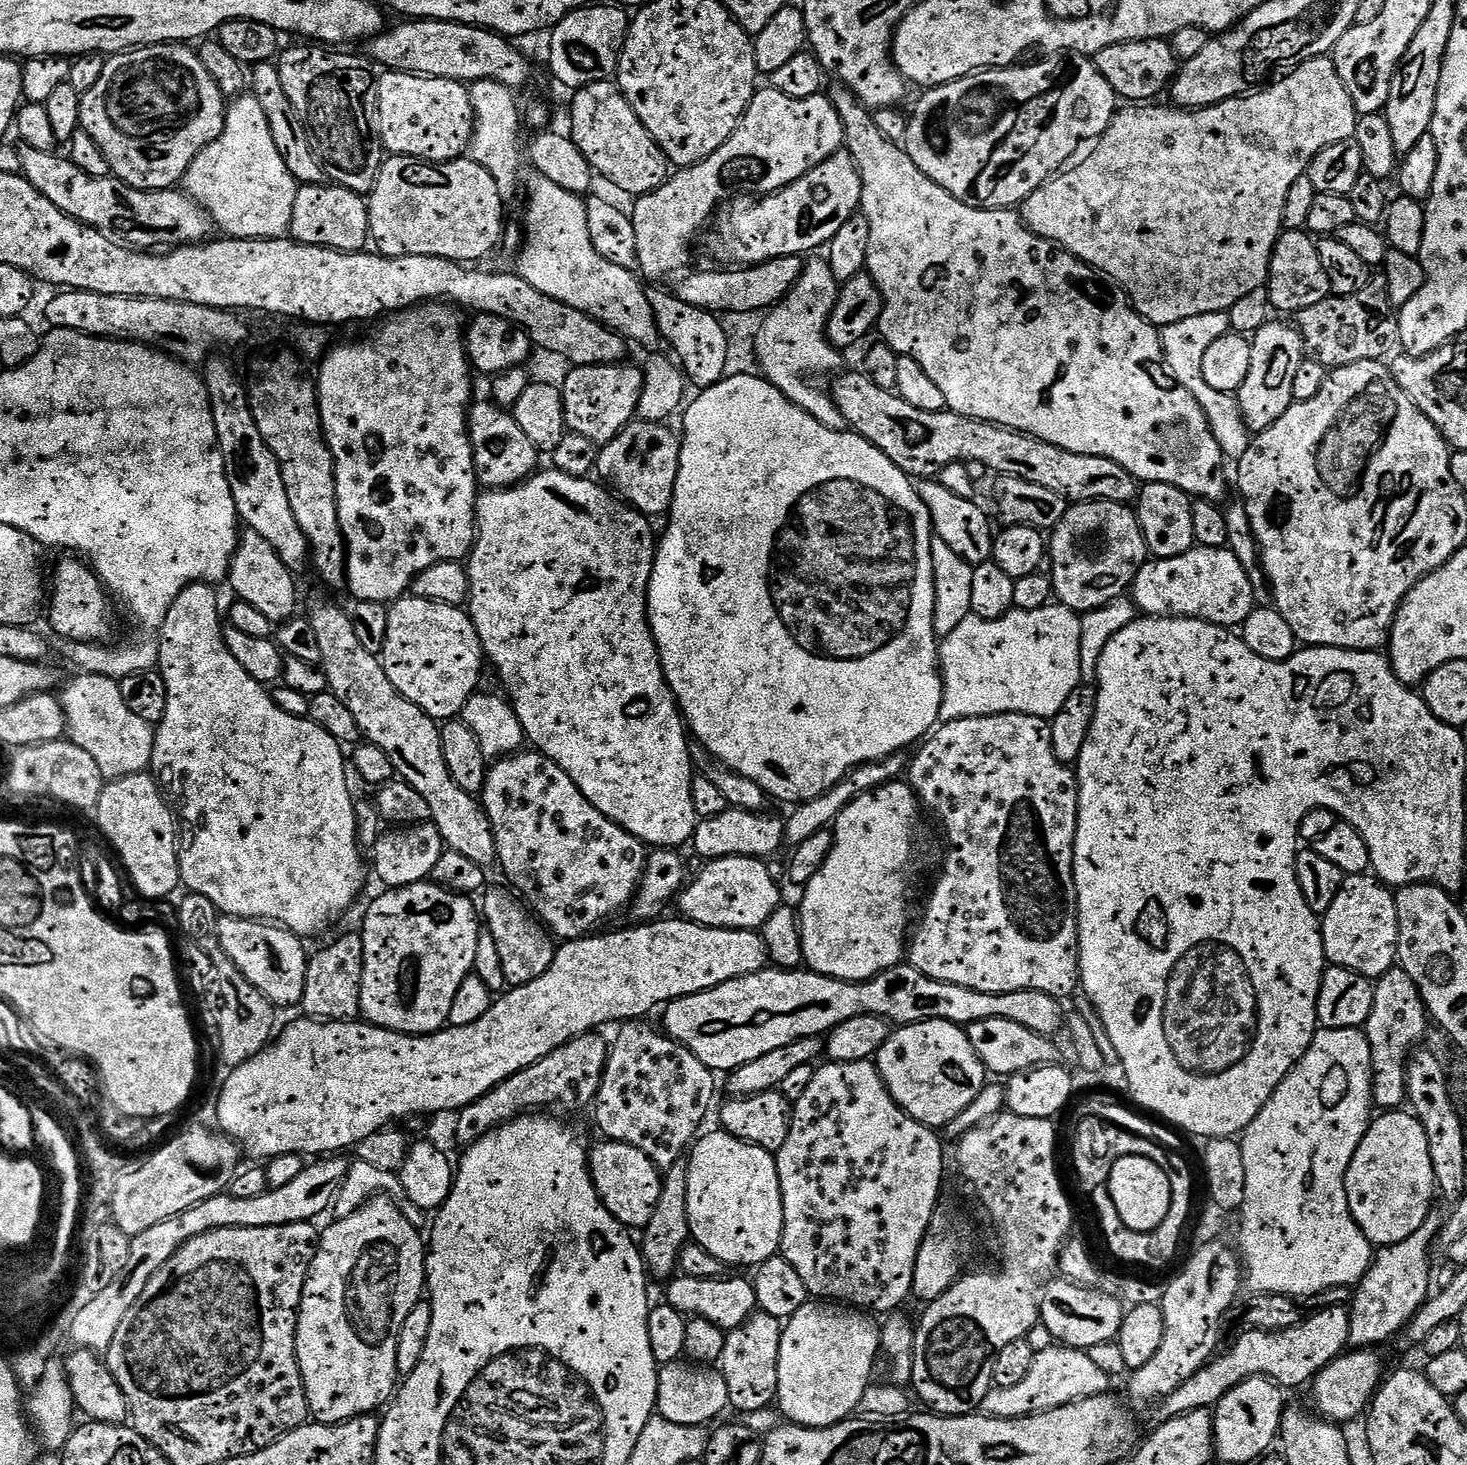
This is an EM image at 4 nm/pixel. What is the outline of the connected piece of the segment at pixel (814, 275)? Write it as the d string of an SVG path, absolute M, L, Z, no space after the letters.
M827 259L811 260L805 263L798 282L788 291L788 297L765 315L756 338L756 358L764 379L769 380L785 398L822 422L822 426L843 432L849 424L831 395L808 381L811 376L839 373L842 356L841 349L831 344L827 334L828 319L835 308L841 285L834 278L834 270L830 270Z

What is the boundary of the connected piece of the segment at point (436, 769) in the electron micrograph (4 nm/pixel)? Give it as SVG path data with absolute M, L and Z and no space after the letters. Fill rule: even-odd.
M316 600L309 606L306 618L310 622L310 626L314 626L314 635L318 637L318 647L322 650L319 667L323 668L324 673L328 675L328 687L342 702L342 706L346 706L346 710L350 710L350 714L354 714L354 722L358 722L361 737L367 743L378 746L378 750L383 750L386 753L386 758L390 758L396 776L403 783L418 790L418 794L422 794L422 798L426 798L426 806L430 806L432 815L431 823L435 824L436 829L440 832L440 837L451 851L470 858L470 862L478 862L485 866L495 865L497 863L496 843L488 816L484 812L484 805L477 797L466 794L466 790L462 790L458 786L458 782L454 782L454 778L450 778L450 770L446 770L446 758L442 758L440 724L423 712L421 708L414 706L414 702L410 702L402 694L398 694L394 682L390 682L390 678L386 678L386 670L381 657L370 653L358 642L358 637L354 634L352 617L347 611L343 612L338 605L331 604L328 600Z

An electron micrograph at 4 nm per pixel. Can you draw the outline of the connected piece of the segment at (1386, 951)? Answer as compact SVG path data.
M1375 875L1347 877L1338 898L1322 917L1324 959L1329 965L1354 970L1375 982L1397 963L1398 910L1393 889Z

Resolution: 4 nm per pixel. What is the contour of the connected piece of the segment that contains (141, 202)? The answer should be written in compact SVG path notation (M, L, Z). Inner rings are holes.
M23 142L16 144L16 153L22 175L42 198L50 198L58 210L79 224L110 234L115 244L133 250L171 250L209 239L208 213L183 191L144 192L111 174L106 178L90 178L90 174L78 170L67 155L56 156L55 151L39 152Z

